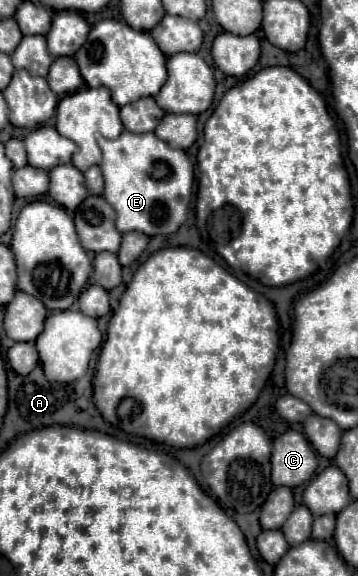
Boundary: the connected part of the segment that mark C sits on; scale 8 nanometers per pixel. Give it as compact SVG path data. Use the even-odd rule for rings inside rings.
M288 430L274 440L272 484L296 488L310 480L318 468L316 450L302 432Z

